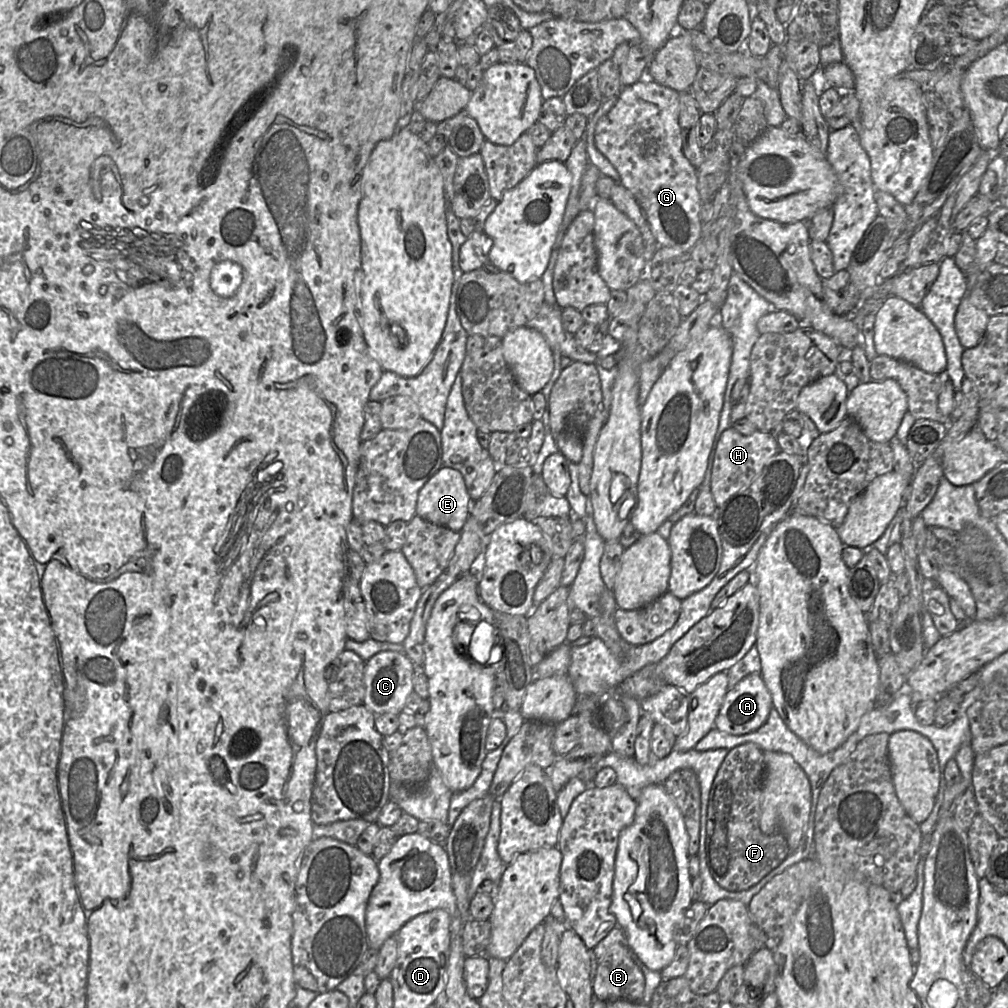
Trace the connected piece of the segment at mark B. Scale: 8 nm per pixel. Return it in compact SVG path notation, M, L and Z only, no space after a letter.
M628 944L613 945L602 960L597 960L598 966L593 980L593 993L596 999L604 1002L641 1002L645 977L634 962L632 953Z

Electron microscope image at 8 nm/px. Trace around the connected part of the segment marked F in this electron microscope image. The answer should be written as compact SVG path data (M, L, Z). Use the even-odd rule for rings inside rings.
M744 743L729 750L710 790L706 862L715 882L728 891L754 886L789 854L787 840L781 832L765 834L759 826L764 776L764 751L754 743Z

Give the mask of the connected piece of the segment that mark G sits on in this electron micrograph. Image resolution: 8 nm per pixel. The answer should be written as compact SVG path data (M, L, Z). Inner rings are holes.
M645 77L623 87L615 105L597 122L596 148L611 162L620 175L620 184L628 189L641 207L658 246L672 247L689 253L701 238L699 217L702 200L697 188L697 169L685 157L679 125L679 92Z

